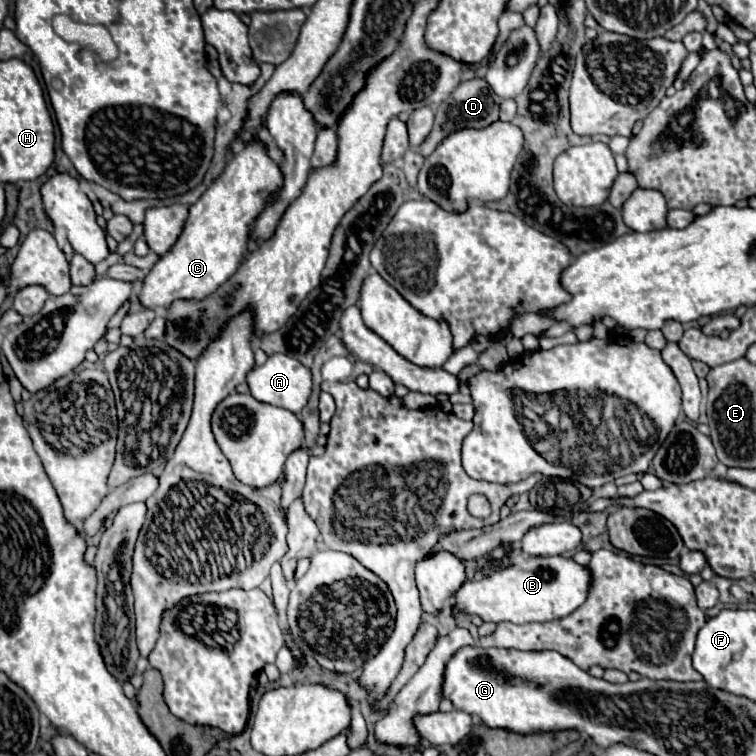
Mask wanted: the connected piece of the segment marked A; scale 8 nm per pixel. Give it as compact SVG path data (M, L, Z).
M282 353L270 355L264 365L254 367L248 373L248 385L250 385L250 393L252 393L254 399L258 399L262 403L270 403L274 407L288 409L292 413L300 413L306 407L308 397L312 393L310 369L304 367L298 359L288 357L288 355L282 355Z

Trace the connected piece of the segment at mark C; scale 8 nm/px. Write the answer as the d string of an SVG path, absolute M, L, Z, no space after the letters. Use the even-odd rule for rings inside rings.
M260 141L244 145L240 153L228 161L224 173L202 193L196 205L190 207L188 219L176 243L156 261L142 281L138 301L144 309L168 309L178 299L206 299L226 279L230 279L242 263L246 241L254 217L262 211L262 197L278 189L278 165L266 155Z

